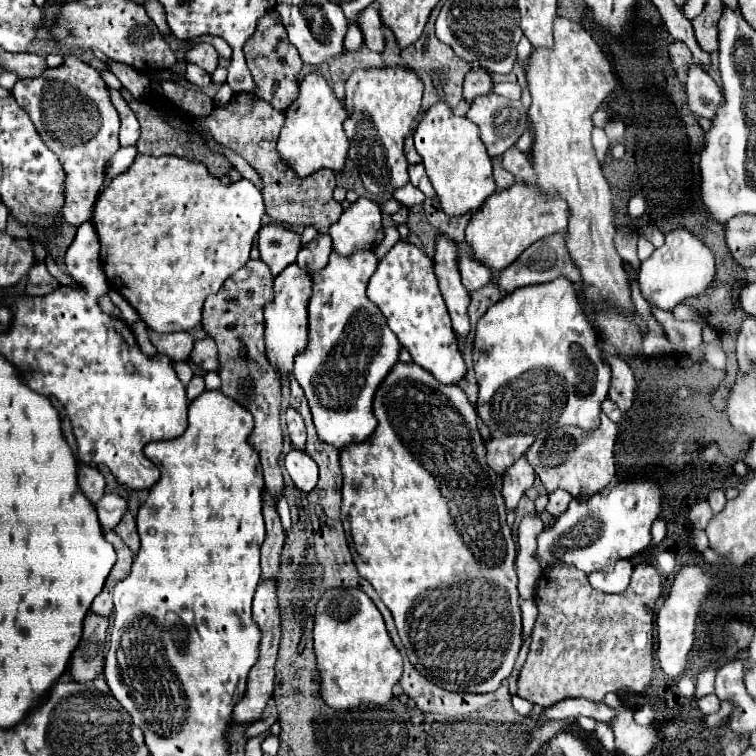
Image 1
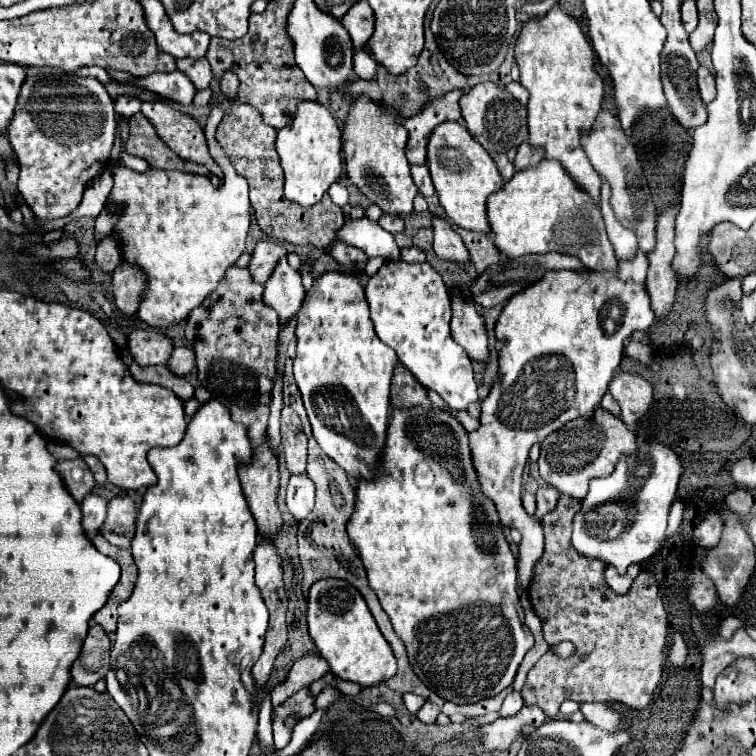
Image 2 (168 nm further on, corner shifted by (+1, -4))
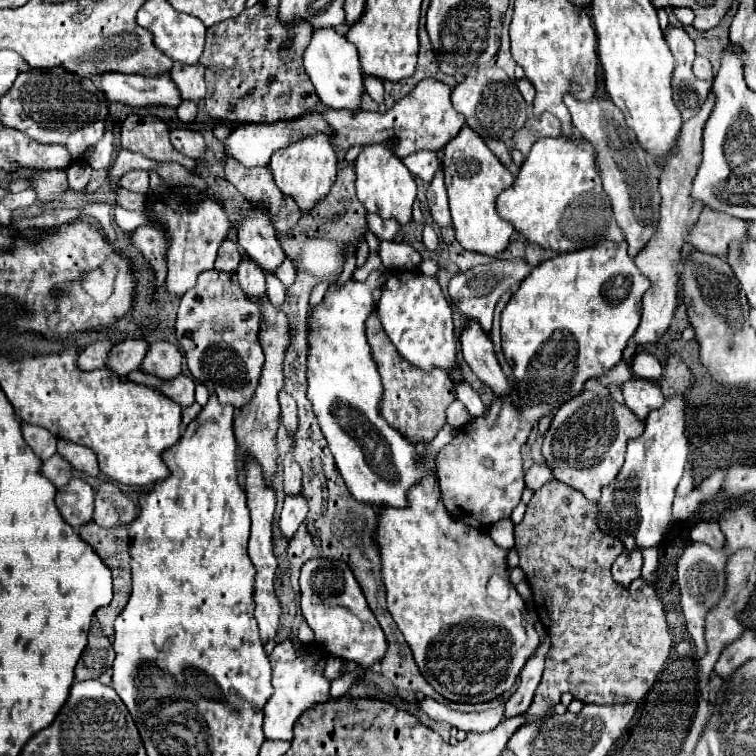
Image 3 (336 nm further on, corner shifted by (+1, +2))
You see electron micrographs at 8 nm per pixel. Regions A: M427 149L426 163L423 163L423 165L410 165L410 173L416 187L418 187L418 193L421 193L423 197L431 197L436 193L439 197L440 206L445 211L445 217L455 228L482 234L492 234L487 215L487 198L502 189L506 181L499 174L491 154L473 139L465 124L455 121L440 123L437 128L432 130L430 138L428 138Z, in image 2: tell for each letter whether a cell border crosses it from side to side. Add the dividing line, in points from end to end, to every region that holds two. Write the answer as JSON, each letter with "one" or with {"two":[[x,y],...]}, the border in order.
{"A":{"two":[[426,163],[431,178],[436,192]]}}

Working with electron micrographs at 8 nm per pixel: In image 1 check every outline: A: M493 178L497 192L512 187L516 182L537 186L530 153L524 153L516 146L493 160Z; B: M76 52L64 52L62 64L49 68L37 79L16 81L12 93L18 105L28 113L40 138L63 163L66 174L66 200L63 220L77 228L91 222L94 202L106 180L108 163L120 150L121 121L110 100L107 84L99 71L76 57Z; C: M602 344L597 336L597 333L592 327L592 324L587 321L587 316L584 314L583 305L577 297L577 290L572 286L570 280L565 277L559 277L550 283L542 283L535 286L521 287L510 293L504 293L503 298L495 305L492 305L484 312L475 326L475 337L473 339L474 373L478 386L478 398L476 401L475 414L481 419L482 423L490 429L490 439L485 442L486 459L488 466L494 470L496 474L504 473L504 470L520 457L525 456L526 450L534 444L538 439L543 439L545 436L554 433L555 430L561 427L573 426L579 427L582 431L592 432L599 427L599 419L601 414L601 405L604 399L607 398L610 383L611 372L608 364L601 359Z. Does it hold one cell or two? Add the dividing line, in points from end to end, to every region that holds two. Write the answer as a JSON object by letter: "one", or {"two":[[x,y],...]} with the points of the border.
{"A":{"two":[[500,158],[500,163],[517,181]]},"B":"one","C":"one"}

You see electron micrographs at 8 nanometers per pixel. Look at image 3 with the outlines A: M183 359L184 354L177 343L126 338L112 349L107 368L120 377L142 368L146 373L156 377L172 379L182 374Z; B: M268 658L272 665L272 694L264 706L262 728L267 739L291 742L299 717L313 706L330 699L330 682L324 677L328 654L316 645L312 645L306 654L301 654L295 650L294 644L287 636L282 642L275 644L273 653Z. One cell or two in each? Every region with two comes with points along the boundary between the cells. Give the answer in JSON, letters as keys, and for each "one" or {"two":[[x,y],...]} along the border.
{"A":{"two":[[150,342],[148,350],[141,361],[142,367]]},"B":"one"}

